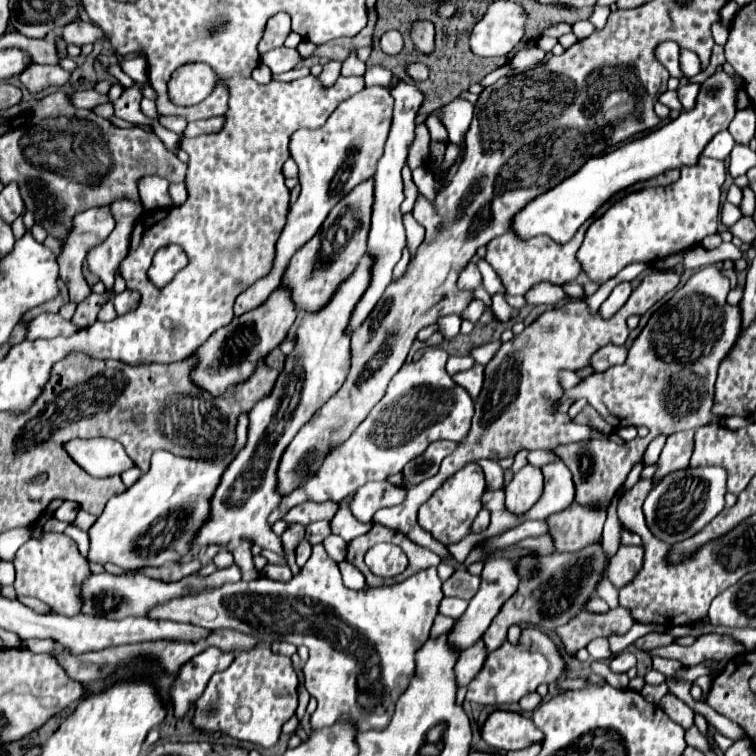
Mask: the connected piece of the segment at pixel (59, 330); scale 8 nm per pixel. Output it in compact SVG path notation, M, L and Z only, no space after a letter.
M40 314L28 324L28 340L38 338L56 338L56 336L72 336L78 326L64 320L60 314Z

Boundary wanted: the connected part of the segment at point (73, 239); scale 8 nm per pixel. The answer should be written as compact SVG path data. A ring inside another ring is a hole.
M110 206L91 208L86 210L86 212L82 212L80 216L76 216L76 220L74 220L74 228L72 228L72 232L68 234L68 240L66 240L66 244L64 244L64 248L62 248L60 256L58 256L58 264L59 277L65 283L67 281L70 300L76 304L91 294L91 288L82 274L84 258L86 258L88 250L92 250L94 246L102 244L102 242L108 238L108 234L114 230L114 226L116 226L116 220L114 220L114 216L112 216Z

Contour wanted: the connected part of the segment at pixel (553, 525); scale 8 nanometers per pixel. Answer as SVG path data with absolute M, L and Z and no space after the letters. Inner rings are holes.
M572 502L566 510L546 518L548 534L558 552L578 552L602 536L608 504L582 506Z

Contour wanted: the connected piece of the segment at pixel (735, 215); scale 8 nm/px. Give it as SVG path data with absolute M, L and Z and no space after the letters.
M724 202L724 204L722 204L720 222L722 222L724 226L730 228L730 226L736 224L740 218L742 218L742 214L740 214L740 208L738 208L738 206L734 206L734 204L730 204L730 202Z

